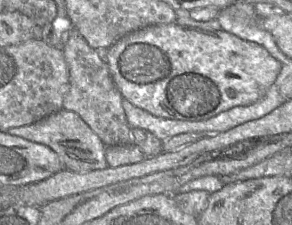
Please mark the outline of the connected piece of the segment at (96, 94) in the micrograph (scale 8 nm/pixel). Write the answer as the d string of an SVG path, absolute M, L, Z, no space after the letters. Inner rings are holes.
M71 28L62 52L69 68L70 82L63 108L77 113L106 146L132 143L131 127L122 106L123 96L113 81L107 63L75 28Z

